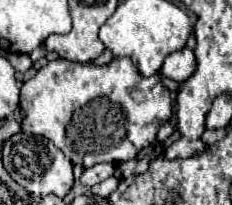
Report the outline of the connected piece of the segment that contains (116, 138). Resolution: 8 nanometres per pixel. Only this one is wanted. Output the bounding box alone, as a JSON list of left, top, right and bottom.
[21,59,173,167]

